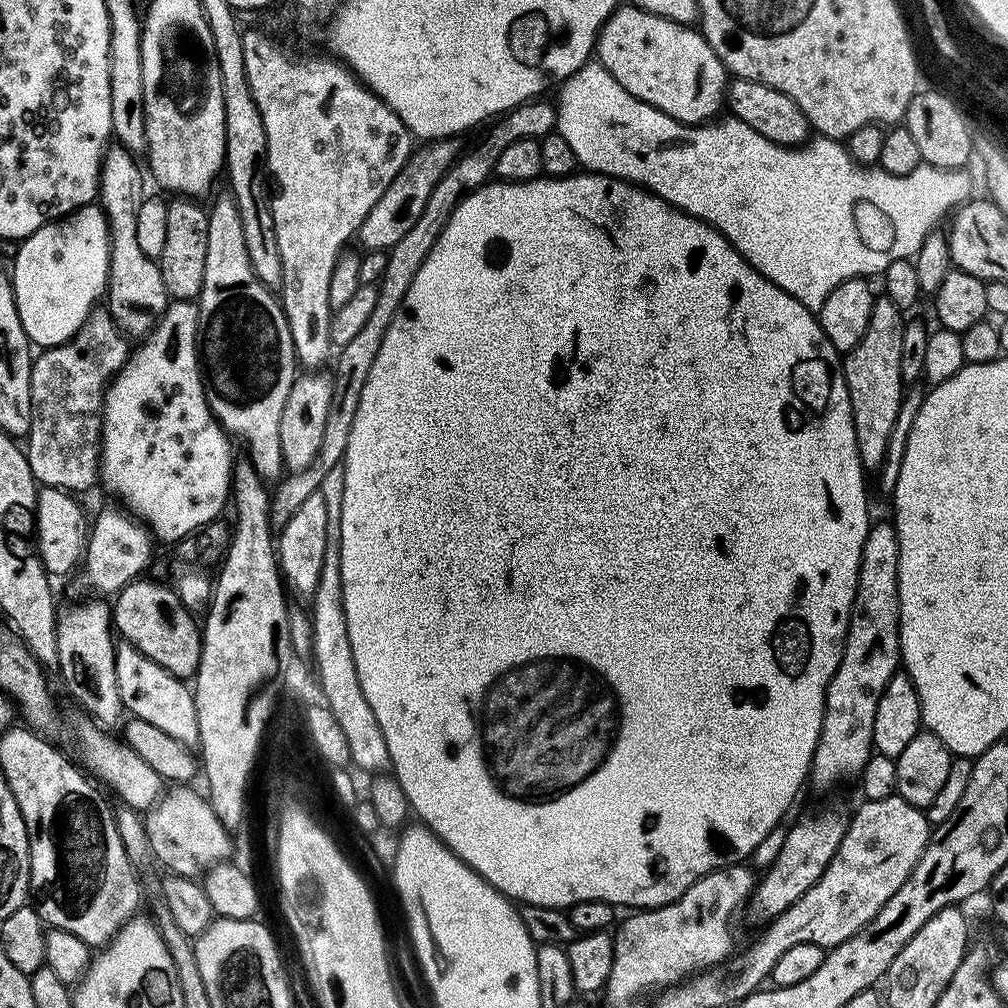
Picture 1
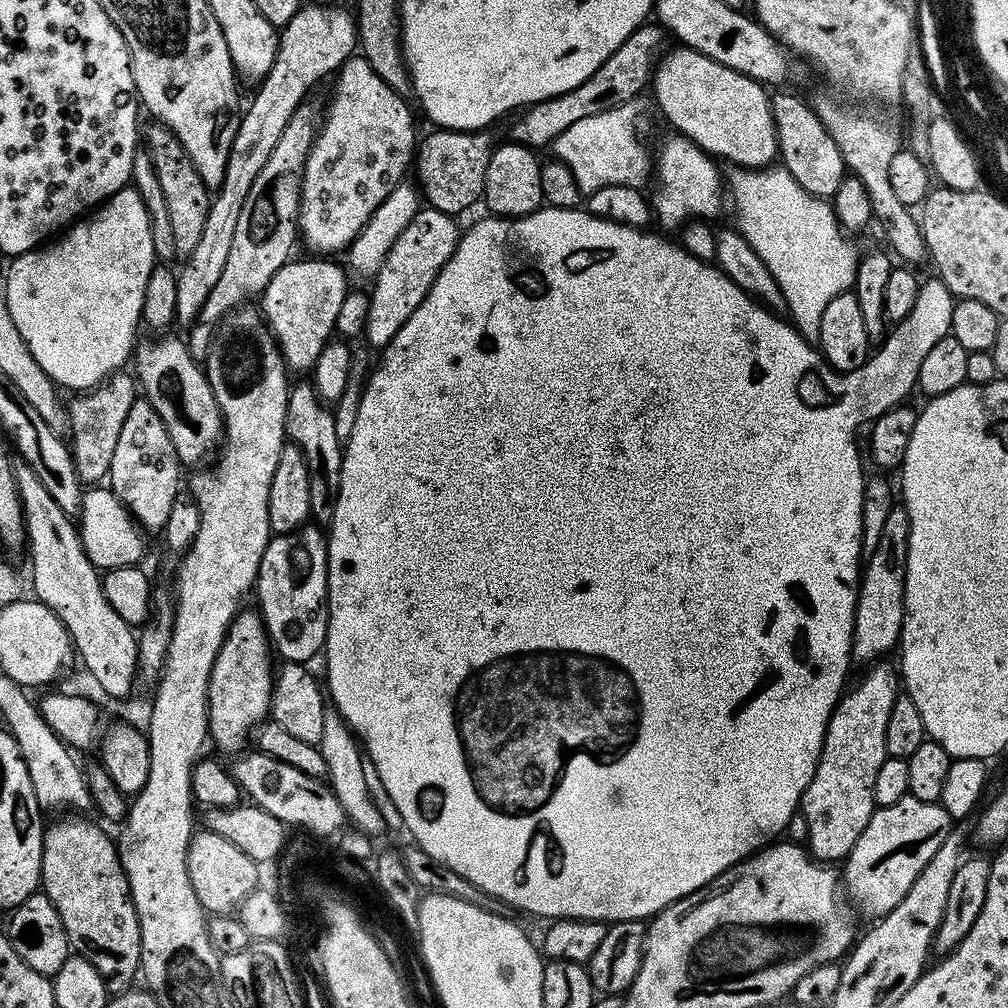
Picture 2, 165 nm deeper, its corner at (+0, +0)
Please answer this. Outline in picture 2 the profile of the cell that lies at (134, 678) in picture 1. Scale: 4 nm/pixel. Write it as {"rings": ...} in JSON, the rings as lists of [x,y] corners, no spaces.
{"rings":[[[20,462],[14,468],[17,494],[24,515],[24,531],[28,556],[32,559],[32,588],[38,599],[64,623],[72,637],[75,655],[96,679],[96,684],[108,696],[128,696],[132,683],[138,680],[139,646],[133,625],[127,624],[106,602],[101,573],[90,562],[80,542],[73,517],[67,516],[50,498],[46,486],[38,482],[38,474]]]}

